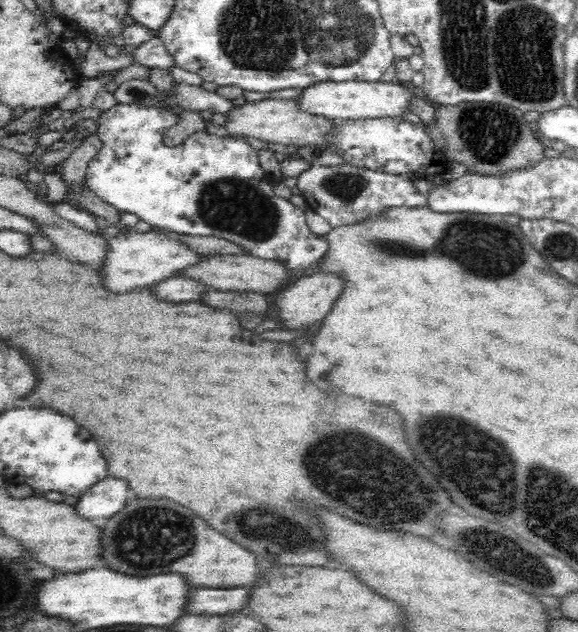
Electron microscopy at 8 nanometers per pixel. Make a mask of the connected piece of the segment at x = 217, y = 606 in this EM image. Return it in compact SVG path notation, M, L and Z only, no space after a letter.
M193 587L185 615L230 615L241 613L247 608L249 594L245 588L221 589Z

